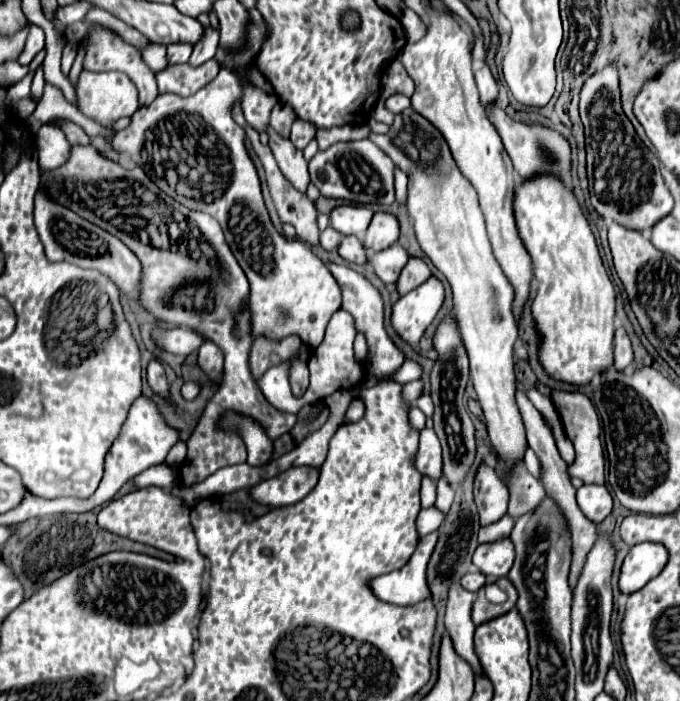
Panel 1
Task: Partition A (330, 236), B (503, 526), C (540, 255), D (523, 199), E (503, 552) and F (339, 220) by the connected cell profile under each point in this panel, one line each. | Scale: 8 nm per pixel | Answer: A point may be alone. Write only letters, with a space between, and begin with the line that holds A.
A
B
C D
E
F

